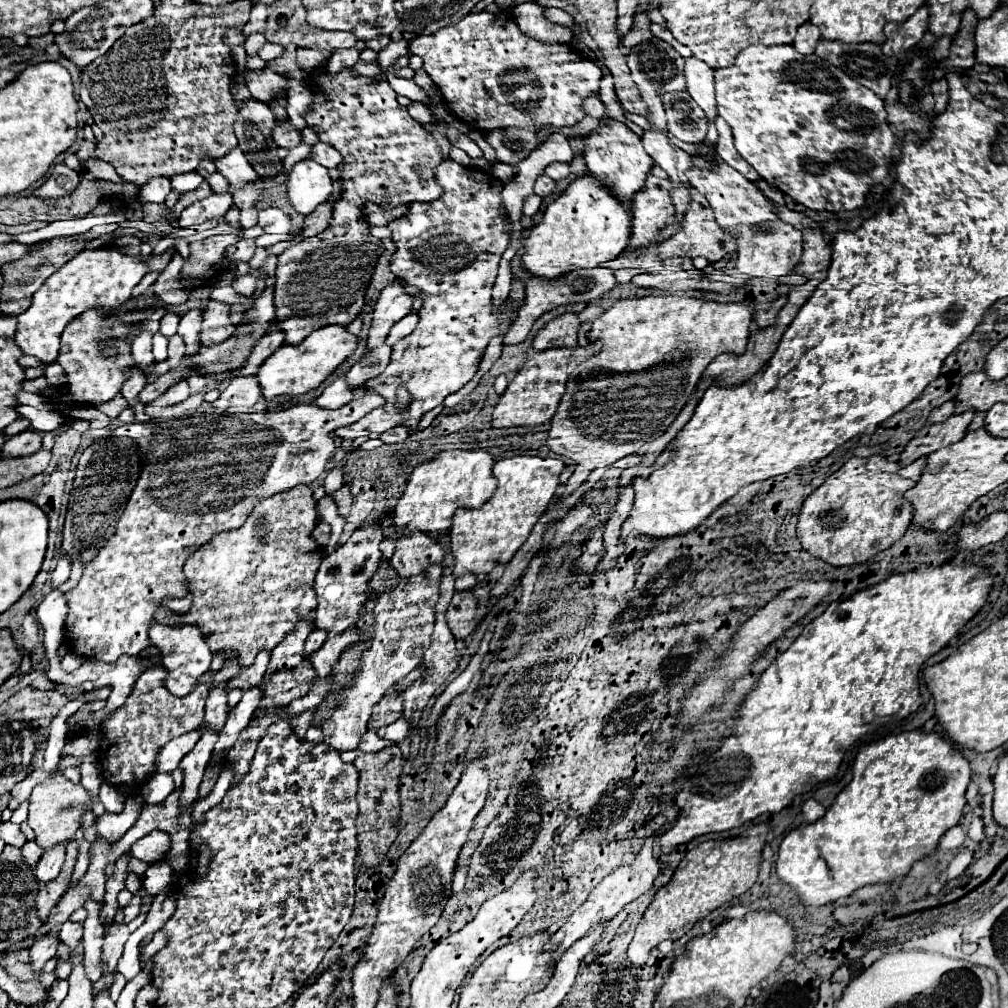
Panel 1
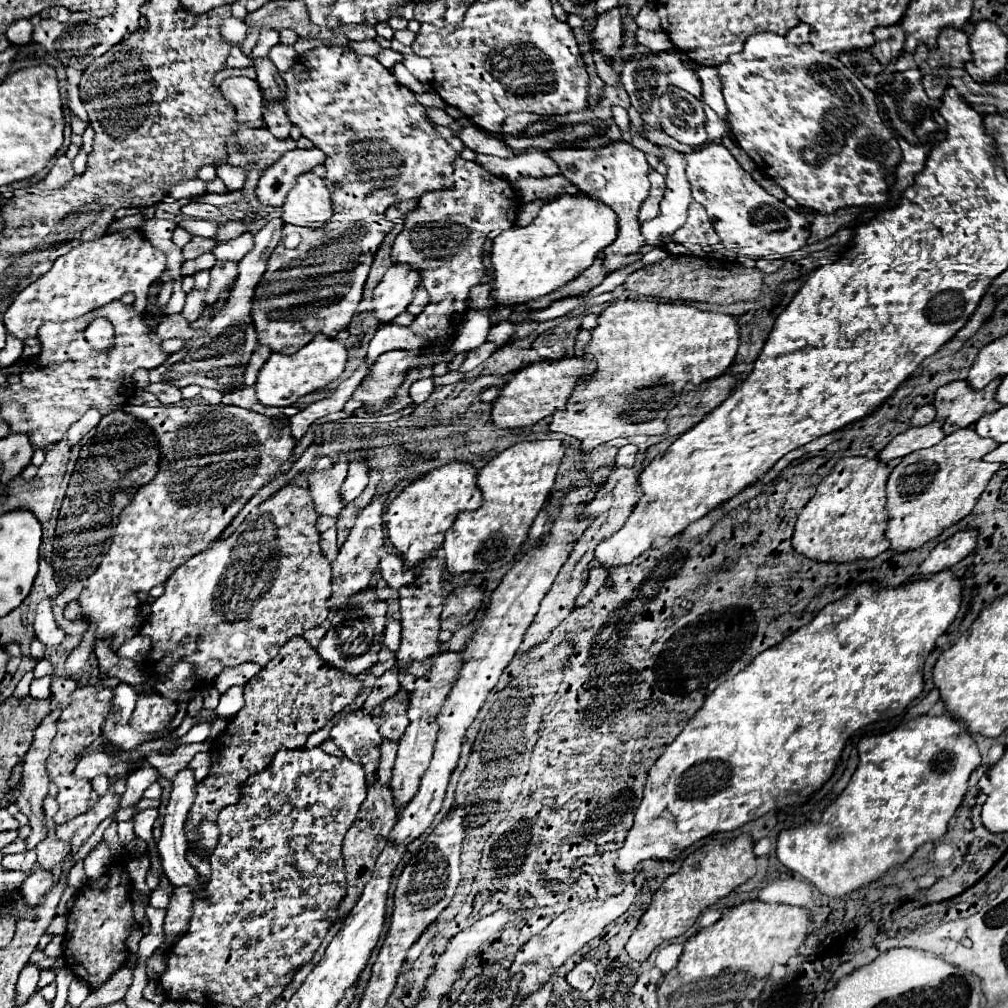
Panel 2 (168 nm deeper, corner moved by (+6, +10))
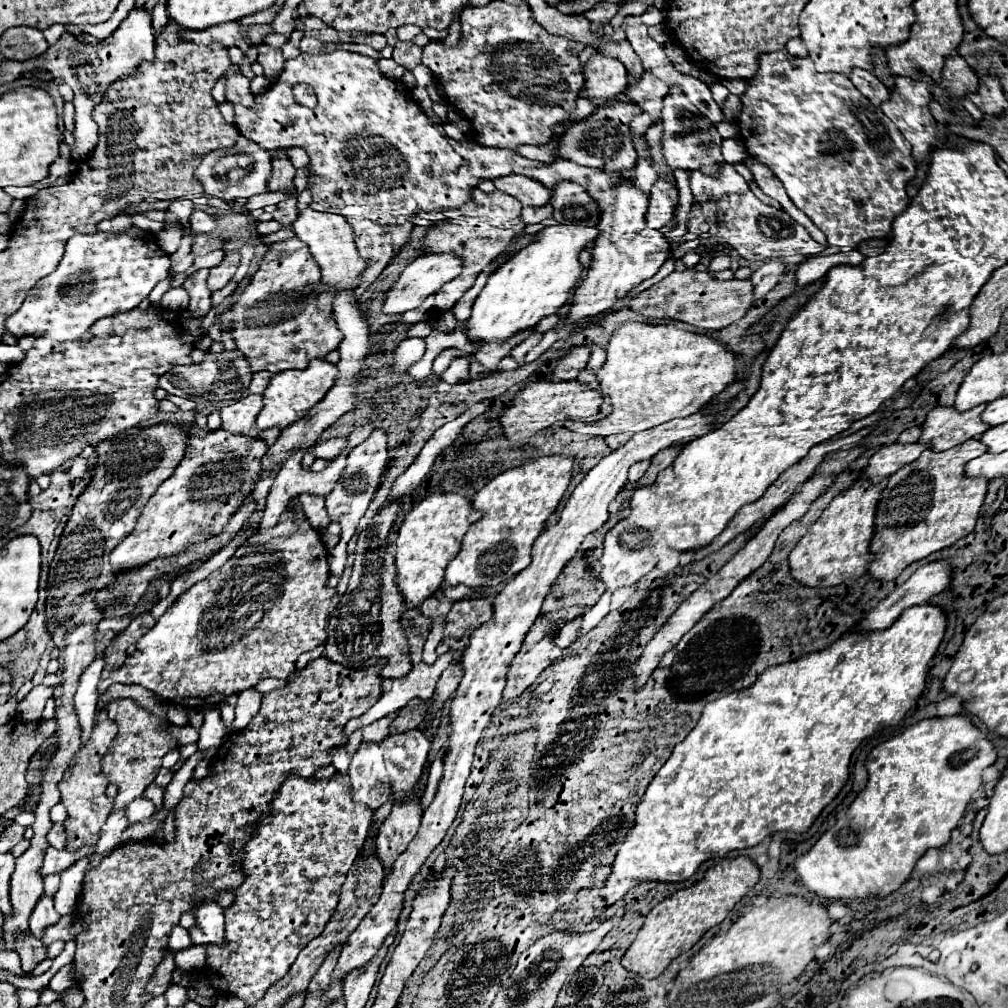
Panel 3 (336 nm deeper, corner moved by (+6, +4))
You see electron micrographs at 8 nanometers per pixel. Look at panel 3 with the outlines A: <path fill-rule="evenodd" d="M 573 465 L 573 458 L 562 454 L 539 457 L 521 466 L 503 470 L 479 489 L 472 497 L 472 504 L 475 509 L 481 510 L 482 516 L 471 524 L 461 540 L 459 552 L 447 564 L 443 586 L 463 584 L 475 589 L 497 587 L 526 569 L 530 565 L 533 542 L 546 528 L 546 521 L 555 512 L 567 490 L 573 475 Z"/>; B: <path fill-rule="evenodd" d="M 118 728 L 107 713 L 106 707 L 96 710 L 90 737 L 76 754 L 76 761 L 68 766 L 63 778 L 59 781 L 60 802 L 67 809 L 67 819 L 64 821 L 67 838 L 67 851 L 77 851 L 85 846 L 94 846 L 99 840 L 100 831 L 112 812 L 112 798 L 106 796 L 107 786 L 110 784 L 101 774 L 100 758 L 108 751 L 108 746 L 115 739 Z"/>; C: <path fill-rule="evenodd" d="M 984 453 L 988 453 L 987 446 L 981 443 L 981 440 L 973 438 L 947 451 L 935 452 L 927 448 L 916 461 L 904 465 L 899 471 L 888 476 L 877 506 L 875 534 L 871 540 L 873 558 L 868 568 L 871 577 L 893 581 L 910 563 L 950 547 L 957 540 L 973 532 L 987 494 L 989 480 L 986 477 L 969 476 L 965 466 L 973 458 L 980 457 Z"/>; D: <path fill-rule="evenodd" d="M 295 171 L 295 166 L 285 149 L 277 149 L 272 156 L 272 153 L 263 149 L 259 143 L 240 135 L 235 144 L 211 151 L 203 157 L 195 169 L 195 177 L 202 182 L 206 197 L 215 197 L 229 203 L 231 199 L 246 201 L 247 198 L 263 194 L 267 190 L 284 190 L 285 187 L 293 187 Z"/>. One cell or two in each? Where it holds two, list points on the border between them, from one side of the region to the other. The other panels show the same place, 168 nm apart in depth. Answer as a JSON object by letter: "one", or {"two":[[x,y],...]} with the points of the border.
{"A":"one","B":"one","C":"one","D":{"two":[[273,156],[271,158],[271,174],[267,180],[268,189]]}}

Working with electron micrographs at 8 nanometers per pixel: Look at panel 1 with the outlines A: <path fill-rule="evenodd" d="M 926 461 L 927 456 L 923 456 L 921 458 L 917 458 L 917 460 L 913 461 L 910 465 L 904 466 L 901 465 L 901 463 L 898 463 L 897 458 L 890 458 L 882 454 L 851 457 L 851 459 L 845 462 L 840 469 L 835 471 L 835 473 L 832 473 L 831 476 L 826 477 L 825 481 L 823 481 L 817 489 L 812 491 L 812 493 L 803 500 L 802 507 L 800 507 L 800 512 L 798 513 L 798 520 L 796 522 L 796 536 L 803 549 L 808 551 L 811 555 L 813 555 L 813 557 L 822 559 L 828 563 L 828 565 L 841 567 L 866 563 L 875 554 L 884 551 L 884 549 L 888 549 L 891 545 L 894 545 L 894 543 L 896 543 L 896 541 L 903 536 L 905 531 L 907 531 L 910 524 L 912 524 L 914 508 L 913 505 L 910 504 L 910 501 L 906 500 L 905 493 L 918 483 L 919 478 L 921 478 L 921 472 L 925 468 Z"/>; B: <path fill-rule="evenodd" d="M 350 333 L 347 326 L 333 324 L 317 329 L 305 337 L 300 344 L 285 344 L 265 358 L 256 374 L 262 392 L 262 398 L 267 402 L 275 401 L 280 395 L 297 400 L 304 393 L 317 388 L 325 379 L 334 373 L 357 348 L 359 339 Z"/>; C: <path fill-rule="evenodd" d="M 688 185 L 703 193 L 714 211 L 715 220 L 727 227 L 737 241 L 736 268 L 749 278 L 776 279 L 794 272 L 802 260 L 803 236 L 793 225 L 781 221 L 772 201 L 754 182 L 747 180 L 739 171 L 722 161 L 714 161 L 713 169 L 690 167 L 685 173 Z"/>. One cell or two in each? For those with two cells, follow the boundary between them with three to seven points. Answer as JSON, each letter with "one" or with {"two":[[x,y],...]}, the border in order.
{"A":"one","B":"one","C":"one"}

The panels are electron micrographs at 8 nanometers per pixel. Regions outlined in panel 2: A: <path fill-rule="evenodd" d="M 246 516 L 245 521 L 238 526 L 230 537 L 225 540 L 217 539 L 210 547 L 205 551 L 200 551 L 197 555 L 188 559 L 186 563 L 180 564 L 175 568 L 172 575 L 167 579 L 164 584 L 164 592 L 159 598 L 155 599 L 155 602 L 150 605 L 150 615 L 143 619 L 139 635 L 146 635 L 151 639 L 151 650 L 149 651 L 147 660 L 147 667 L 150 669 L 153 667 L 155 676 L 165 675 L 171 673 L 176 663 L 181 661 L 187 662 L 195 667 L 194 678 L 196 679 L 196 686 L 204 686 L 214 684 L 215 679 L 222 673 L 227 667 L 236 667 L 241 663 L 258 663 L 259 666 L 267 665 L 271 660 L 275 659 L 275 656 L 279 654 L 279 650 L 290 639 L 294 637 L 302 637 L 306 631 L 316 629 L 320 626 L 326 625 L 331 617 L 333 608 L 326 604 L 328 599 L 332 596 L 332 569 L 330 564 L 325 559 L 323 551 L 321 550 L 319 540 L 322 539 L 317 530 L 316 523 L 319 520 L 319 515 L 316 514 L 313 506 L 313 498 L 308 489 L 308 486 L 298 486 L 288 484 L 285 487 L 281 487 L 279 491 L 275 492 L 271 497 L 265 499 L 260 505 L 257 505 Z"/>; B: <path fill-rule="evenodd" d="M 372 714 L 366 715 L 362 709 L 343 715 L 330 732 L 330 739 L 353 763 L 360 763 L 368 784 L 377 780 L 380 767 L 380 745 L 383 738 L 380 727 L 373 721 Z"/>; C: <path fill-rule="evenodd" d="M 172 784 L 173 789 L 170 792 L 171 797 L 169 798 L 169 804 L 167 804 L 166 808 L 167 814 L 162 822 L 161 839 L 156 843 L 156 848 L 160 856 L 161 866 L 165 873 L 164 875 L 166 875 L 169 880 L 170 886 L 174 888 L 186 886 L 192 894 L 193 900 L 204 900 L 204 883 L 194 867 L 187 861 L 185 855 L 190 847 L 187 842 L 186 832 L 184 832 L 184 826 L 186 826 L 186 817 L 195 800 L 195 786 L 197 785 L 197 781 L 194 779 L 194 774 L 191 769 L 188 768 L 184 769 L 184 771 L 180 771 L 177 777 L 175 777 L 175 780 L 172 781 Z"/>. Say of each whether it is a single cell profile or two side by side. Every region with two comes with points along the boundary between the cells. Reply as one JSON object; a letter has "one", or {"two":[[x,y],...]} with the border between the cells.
{"A":"one","B":"one","C":"one"}

